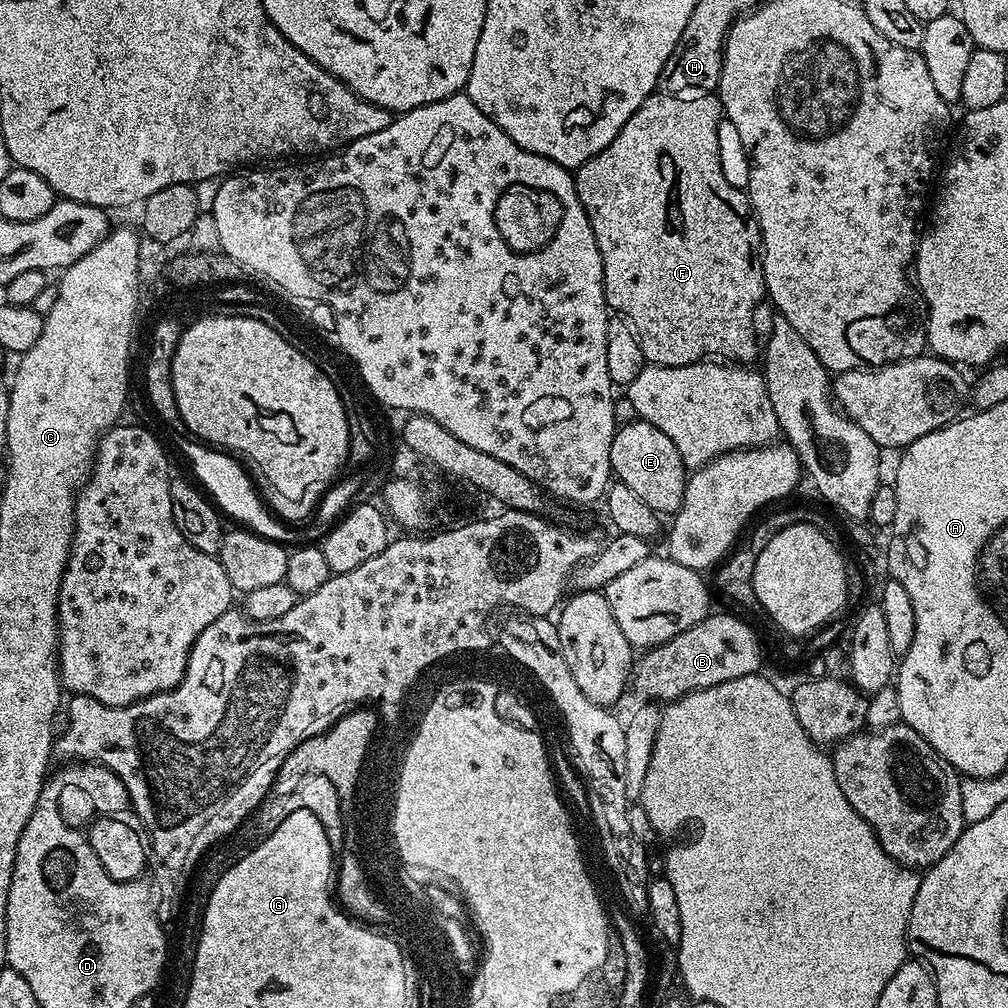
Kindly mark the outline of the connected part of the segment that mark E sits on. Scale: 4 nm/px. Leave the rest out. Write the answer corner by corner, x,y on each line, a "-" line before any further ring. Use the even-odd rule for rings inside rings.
632,418
629,424
621,423
614,434
614,442
610,446
610,466
613,477
619,483
630,486
646,506
656,513
675,514
682,506
686,469
684,459
678,454
678,448
658,426
650,426
650,422

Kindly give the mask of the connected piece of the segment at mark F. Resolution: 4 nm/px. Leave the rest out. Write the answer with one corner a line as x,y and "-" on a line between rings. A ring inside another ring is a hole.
657,91
655,94
646,97
642,102
642,106
638,106
638,110
634,110
632,117
626,122
626,126
622,126
622,130
618,130
618,134
614,138
614,142
610,142
610,146
603,148
598,154
594,154
594,158
590,158
582,167
575,169
574,179
576,182
576,193
582,202
582,206
586,210
586,218
590,222
590,226
594,230
594,238
598,242
598,250
602,254
602,270
604,271
604,297
608,303
609,309
617,317
628,321
628,324
636,331
638,338
638,346
642,346
642,354
645,361
658,366
686,366
687,364
696,364
699,360
707,360
709,358
719,358
724,362
735,362
741,366
751,365
752,359
758,356
758,336
756,340
756,332
752,329
752,323
756,320
756,307
760,303
765,303
766,293
764,291
764,261
762,259
762,249
760,246
760,227
756,221
756,214
752,211
752,204
748,201
748,193
743,187
735,188
728,181
728,176
724,173
724,164
720,161
720,120
722,124
722,109
720,107
720,98
716,94
692,94
685,98
680,94
669,94

